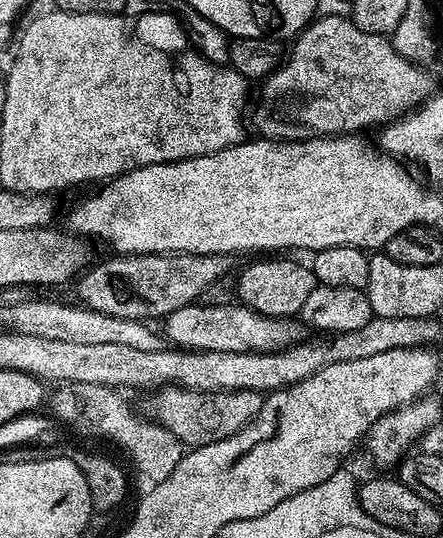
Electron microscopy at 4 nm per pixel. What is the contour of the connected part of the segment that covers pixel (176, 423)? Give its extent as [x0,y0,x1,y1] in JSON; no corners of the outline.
[149,385,263,449]

